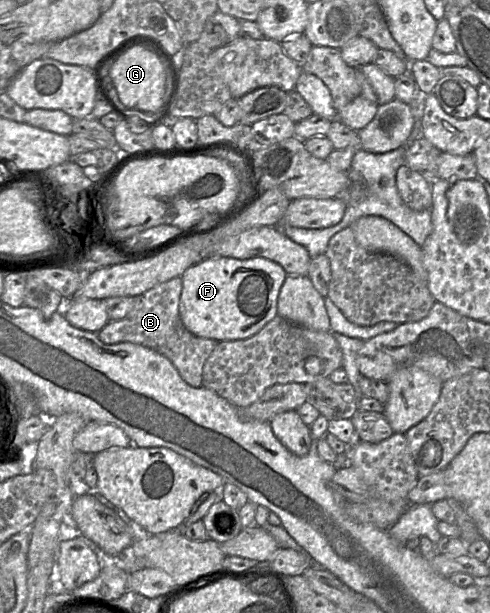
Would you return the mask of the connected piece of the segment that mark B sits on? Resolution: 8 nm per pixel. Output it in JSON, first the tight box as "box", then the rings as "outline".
{"box":[97,276,218,388],"outline":[[[179,276],[158,284],[141,295],[134,296],[133,309],[121,320],[109,320],[97,335],[105,344],[131,342],[157,351],[173,364],[188,385],[200,388],[203,367],[218,342],[197,337],[185,328],[178,309],[181,291],[182,279]]]}

